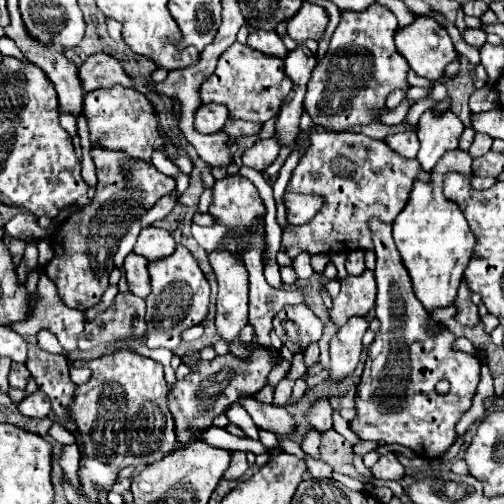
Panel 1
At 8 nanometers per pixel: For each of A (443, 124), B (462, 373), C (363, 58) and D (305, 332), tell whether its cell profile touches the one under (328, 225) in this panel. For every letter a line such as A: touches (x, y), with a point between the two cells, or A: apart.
A: touches (421, 166)
B: touches (371, 229)
C: touches (333, 132)
D: apart

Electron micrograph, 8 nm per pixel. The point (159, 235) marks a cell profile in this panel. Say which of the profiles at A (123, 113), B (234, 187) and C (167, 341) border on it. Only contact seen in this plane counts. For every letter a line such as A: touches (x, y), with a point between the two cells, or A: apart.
A: apart
B: apart
C: touches (165, 256)

